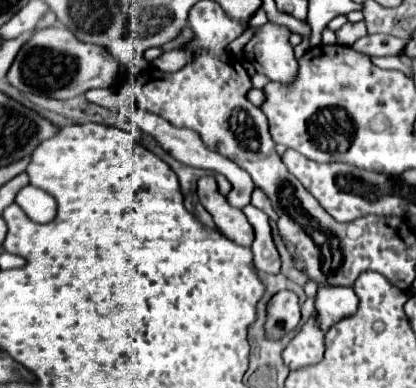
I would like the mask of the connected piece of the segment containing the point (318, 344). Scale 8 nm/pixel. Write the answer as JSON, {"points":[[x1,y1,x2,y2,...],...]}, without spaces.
{"points":[[310,318,298,334,288,342,282,352,282,360,290,370,300,370,306,366,314,366,324,356,324,334,316,326,316,320]]}

